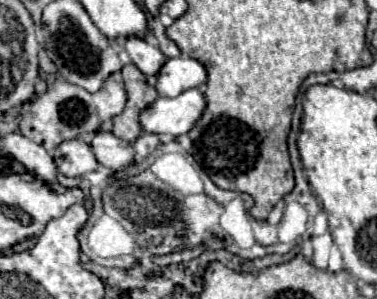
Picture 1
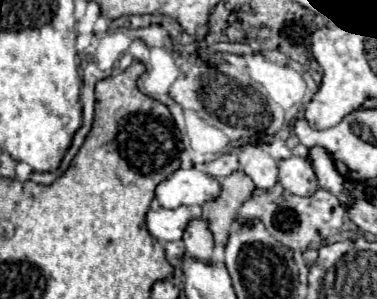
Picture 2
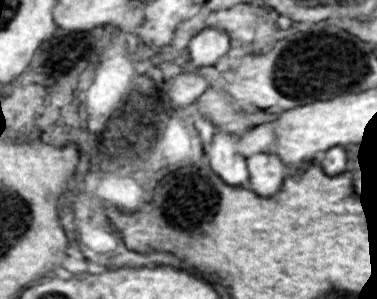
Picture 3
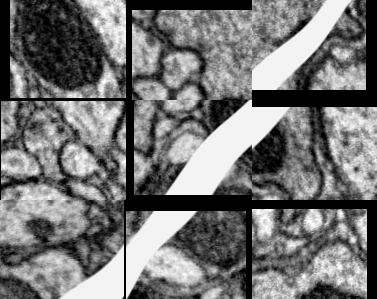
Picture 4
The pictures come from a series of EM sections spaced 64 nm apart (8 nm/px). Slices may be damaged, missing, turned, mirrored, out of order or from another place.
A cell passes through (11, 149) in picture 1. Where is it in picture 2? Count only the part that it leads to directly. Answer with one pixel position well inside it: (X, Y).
(328, 178)

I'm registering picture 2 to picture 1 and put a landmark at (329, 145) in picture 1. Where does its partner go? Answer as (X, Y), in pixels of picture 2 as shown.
(53, 112)

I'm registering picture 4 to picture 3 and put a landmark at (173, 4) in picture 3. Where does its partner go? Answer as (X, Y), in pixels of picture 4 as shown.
(42, 205)

